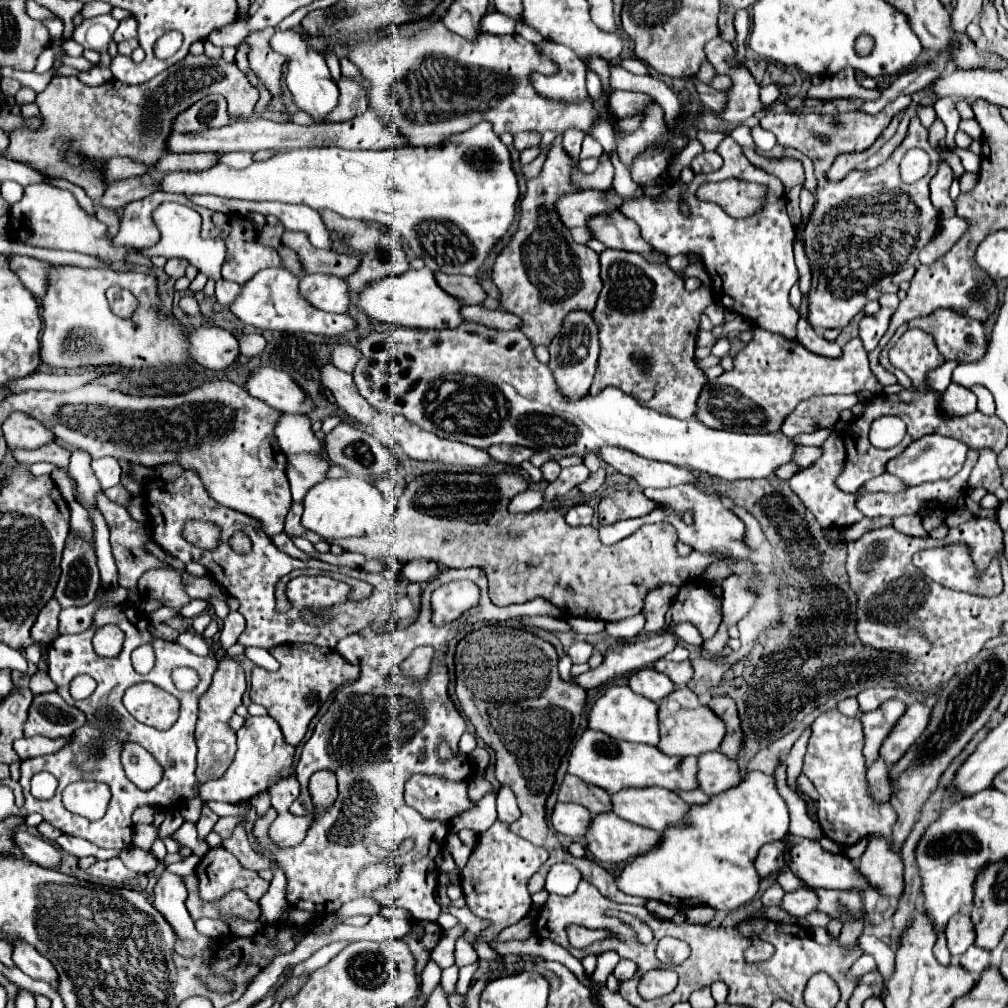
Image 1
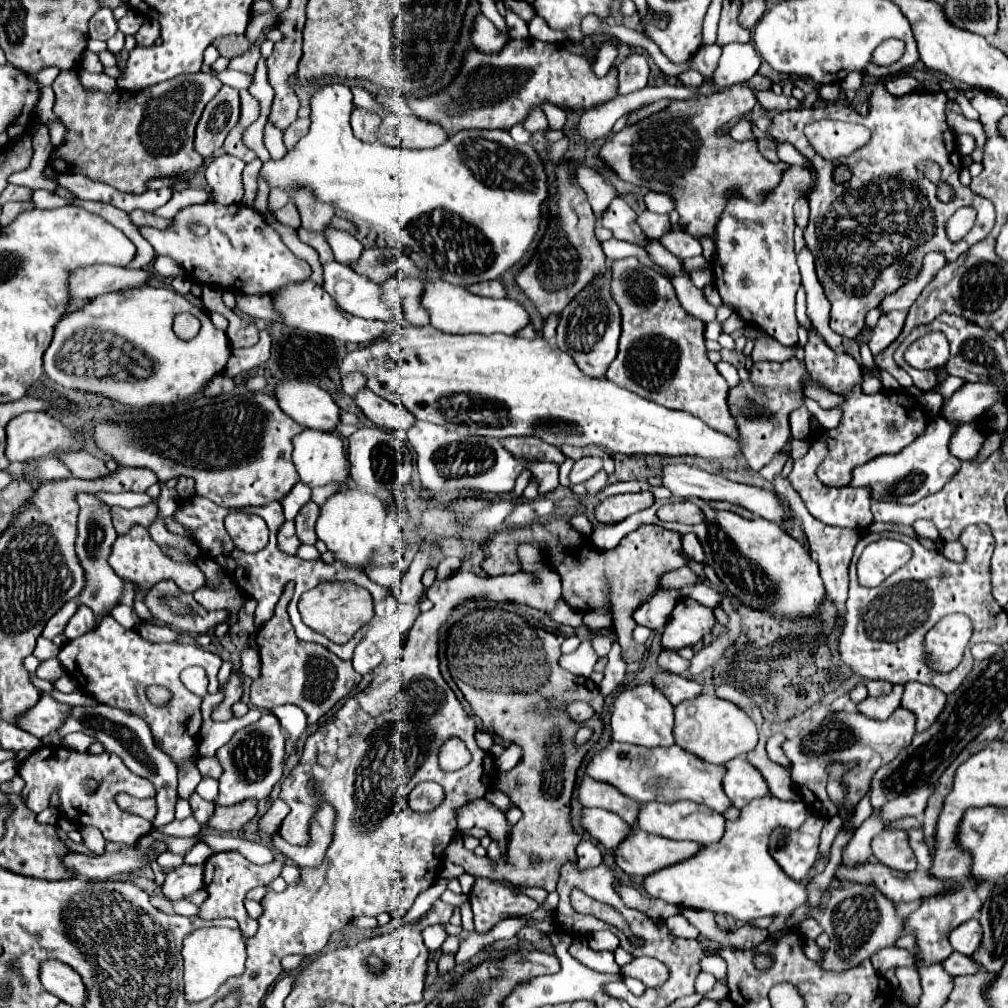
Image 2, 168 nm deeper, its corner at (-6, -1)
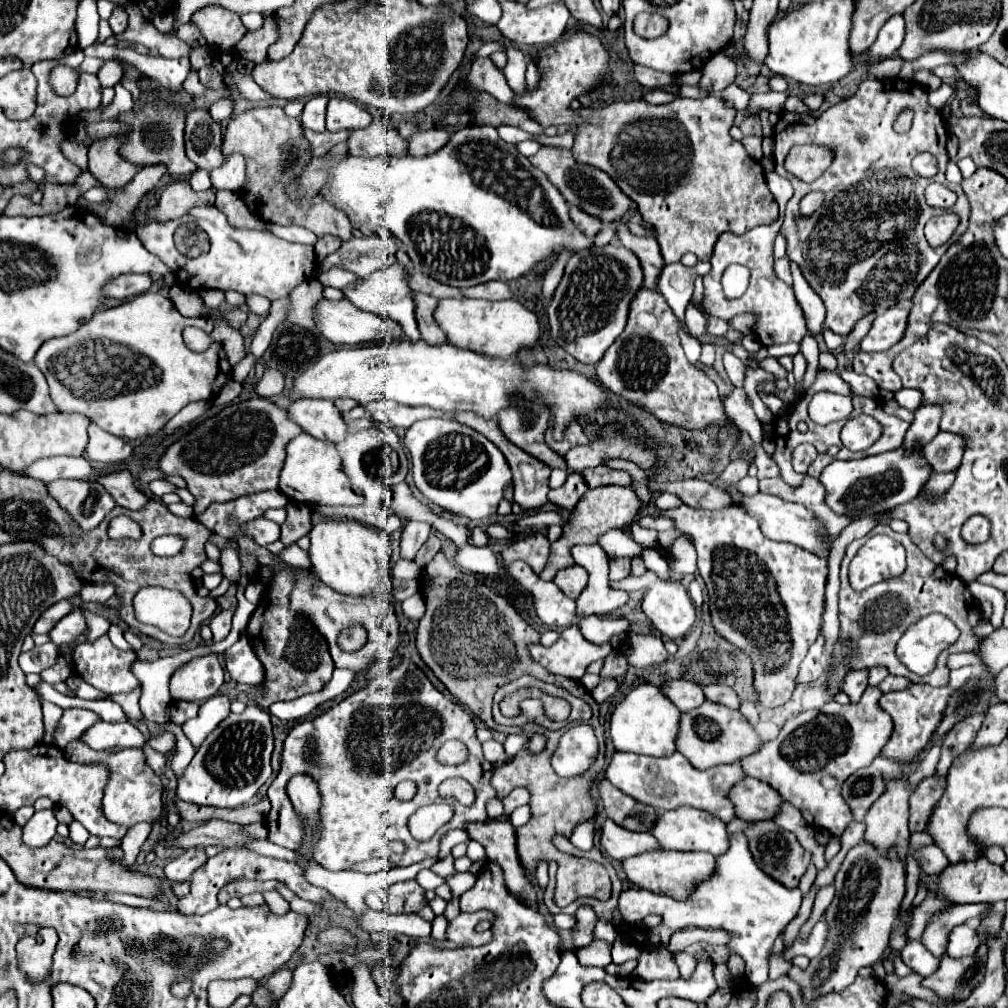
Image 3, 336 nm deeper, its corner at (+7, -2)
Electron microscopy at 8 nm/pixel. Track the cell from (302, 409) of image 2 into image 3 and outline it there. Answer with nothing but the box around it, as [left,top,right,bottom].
[289,399,349,443]

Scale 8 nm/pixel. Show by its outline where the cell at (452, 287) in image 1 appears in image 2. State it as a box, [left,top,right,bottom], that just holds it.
[466,280,506,298]

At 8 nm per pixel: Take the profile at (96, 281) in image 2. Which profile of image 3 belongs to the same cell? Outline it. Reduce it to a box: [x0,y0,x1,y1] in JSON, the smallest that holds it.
[105,275,153,299]

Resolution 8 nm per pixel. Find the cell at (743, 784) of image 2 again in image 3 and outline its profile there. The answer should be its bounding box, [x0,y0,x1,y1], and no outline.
[731,777,785,823]

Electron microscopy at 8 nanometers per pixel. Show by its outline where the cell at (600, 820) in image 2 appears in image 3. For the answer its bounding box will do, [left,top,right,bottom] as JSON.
[601,819,661,861]

